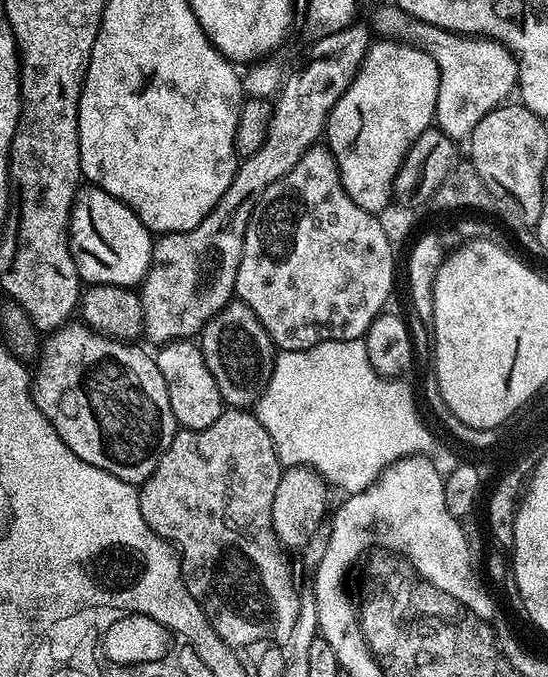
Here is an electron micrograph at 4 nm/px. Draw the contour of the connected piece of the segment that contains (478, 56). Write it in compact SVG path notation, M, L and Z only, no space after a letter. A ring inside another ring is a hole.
M395 2L380 4L372 12L370 28L377 37L395 40L398 44L409 44L434 58L440 71L438 82L438 102L436 103L435 127L441 128L448 137L457 142L467 141L474 126L492 108L501 104L513 95L517 87L518 66L511 52L497 40L477 38L472 34L448 32L445 28L422 22Z

